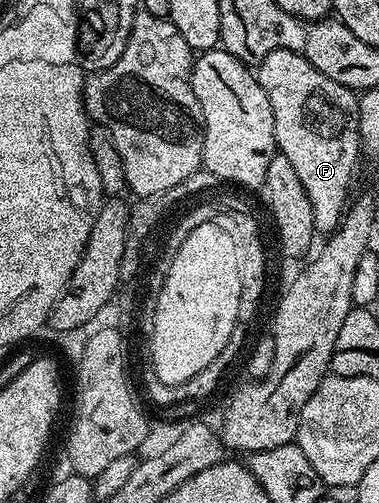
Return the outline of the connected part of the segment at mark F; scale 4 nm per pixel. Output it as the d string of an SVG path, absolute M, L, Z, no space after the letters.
M274 49L274 53L268 53L258 64L255 72L258 85L262 85L262 89L266 89L266 97L270 97L270 109L274 109L276 150L286 157L286 161L290 161L294 173L298 173L298 181L302 181L302 189L306 189L306 197L310 197L310 209L314 209L317 232L331 233L340 226L340 220L344 217L350 202L348 186L352 183L356 162L362 159L360 100L357 92L346 85L338 85L338 81L330 81L326 73L318 73L318 69L314 69L306 57L290 49Z

